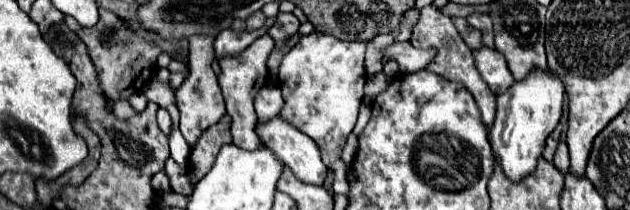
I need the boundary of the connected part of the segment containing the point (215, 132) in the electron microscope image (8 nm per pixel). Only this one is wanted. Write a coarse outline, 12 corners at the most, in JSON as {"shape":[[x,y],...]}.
{"shape":[[225,114],[197,140],[189,156],[193,182],[211,170],[219,148],[231,142]]}

